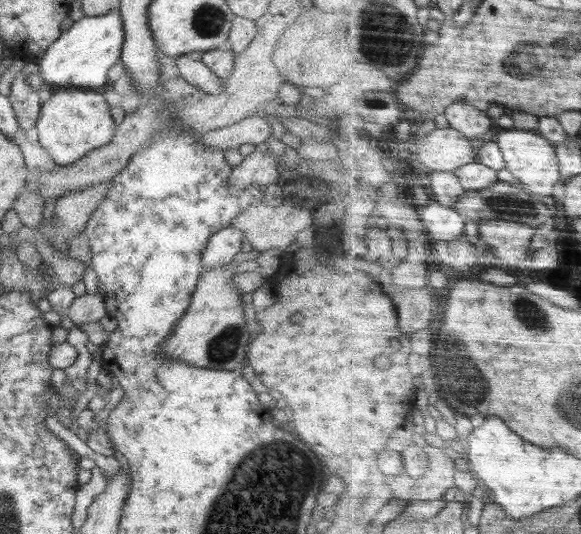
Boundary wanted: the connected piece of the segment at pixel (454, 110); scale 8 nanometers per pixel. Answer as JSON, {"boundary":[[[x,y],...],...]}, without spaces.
{"boundary":[[[454,103],[446,112],[450,125],[462,131],[467,137],[479,138],[493,129],[495,120],[488,113],[471,103]]]}

